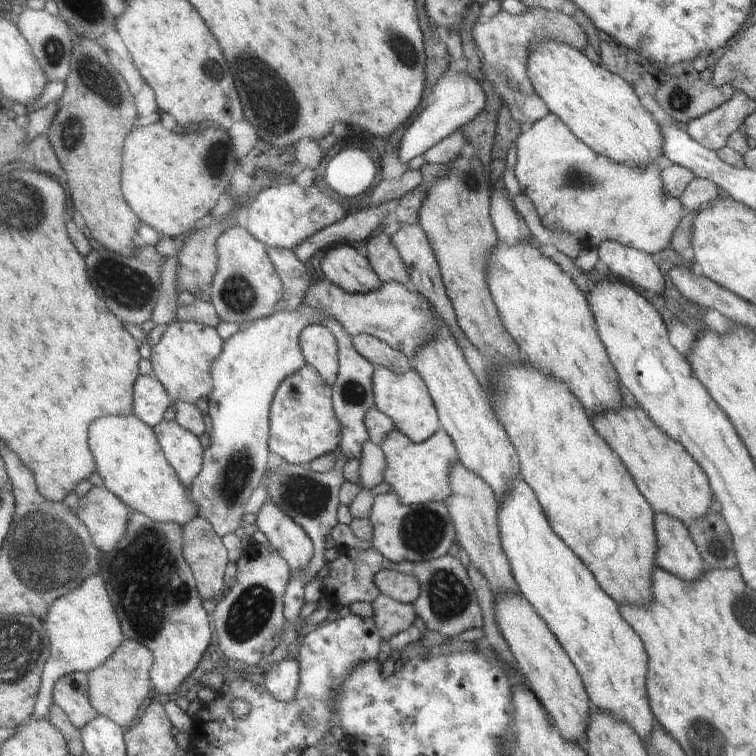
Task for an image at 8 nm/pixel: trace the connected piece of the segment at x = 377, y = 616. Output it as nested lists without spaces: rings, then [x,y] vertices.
[[[380,593],[373,602],[373,618],[384,640],[390,640],[394,634],[404,632],[414,622],[414,611],[410,604],[394,600]]]

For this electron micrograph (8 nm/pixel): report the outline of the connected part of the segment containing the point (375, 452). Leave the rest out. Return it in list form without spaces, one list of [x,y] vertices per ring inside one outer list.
[[[368,440],[368,442],[364,444],[359,462],[360,482],[358,485],[362,489],[370,491],[374,486],[380,484],[384,480],[387,466],[386,456],[381,446]]]

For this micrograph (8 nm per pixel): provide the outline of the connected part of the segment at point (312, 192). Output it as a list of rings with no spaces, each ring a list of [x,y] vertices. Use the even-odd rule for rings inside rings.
[[[278,182],[276,185],[262,189],[247,208],[246,229],[253,233],[267,247],[294,250],[304,242],[304,238],[322,230],[324,226],[337,223],[346,216],[346,208],[334,202],[320,188],[311,185],[300,188],[294,182]]]

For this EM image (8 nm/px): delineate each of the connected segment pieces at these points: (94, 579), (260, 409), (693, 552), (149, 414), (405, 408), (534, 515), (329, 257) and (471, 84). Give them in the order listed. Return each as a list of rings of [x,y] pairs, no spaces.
[[[100,574],[89,576],[81,587],[74,589],[72,592],[69,592],[68,595],[54,602],[52,608],[49,610],[49,618],[44,620],[44,628],[48,629],[50,646],[52,646],[52,648],[50,648],[50,660],[46,668],[44,668],[42,688],[40,688],[40,694],[38,694],[38,702],[36,702],[36,708],[34,708],[34,716],[27,721],[50,717],[50,709],[54,704],[56,683],[61,678],[78,671],[87,673],[96,671],[97,668],[101,667],[112,655],[116,654],[121,644],[126,640],[124,628],[118,618],[120,618],[120,616],[118,616],[117,608],[111,599],[109,586],[104,582],[104,578],[102,578]]]
[[[300,305],[294,312],[276,311],[265,319],[255,320],[244,330],[239,329],[229,339],[223,341],[220,354],[212,365],[215,387],[209,396],[210,416],[213,419],[211,445],[205,449],[205,467],[191,488],[191,499],[199,508],[198,516],[207,518],[214,524],[218,536],[226,536],[240,526],[244,504],[250,494],[262,482],[268,462],[268,412],[272,410],[273,396],[278,385],[307,363],[301,351],[300,338],[304,328],[310,323],[320,323],[329,315],[308,305]]]
[[[662,513],[656,516],[656,526],[658,566],[685,581],[701,579],[708,570],[688,527]]]
[[[139,376],[135,387],[135,412],[144,422],[158,427],[173,404],[171,394],[157,376]]]
[[[376,366],[373,392],[376,396],[376,408],[391,418],[395,428],[403,432],[411,441],[424,443],[441,429],[436,402],[422,376],[413,369],[402,375],[389,368]]]
[[[514,479],[513,492],[510,491],[501,504],[498,504],[498,522],[501,544],[509,560],[518,592],[537,609],[537,613],[549,625],[562,648],[565,648],[584,680],[592,706],[621,721],[626,721],[643,741],[646,740],[647,745],[653,732],[656,731],[657,724],[646,690],[648,658],[638,633],[634,632],[633,627],[622,616],[620,605],[598,584],[593,571],[581,560],[581,557],[553,531],[536,492],[524,479]]]
[[[334,245],[334,248],[328,249],[321,268],[331,283],[349,293],[372,292],[382,286],[374,268],[352,246]]]
[[[450,68],[442,75],[442,77],[433,86],[432,100],[428,106],[406,130],[400,150],[396,154],[402,161],[402,164],[407,164],[416,158],[423,155],[430,147],[437,145],[444,138],[449,137],[454,131],[460,130],[463,124],[472,120],[484,108],[485,94],[482,87],[466,75],[464,72],[452,71]]]

